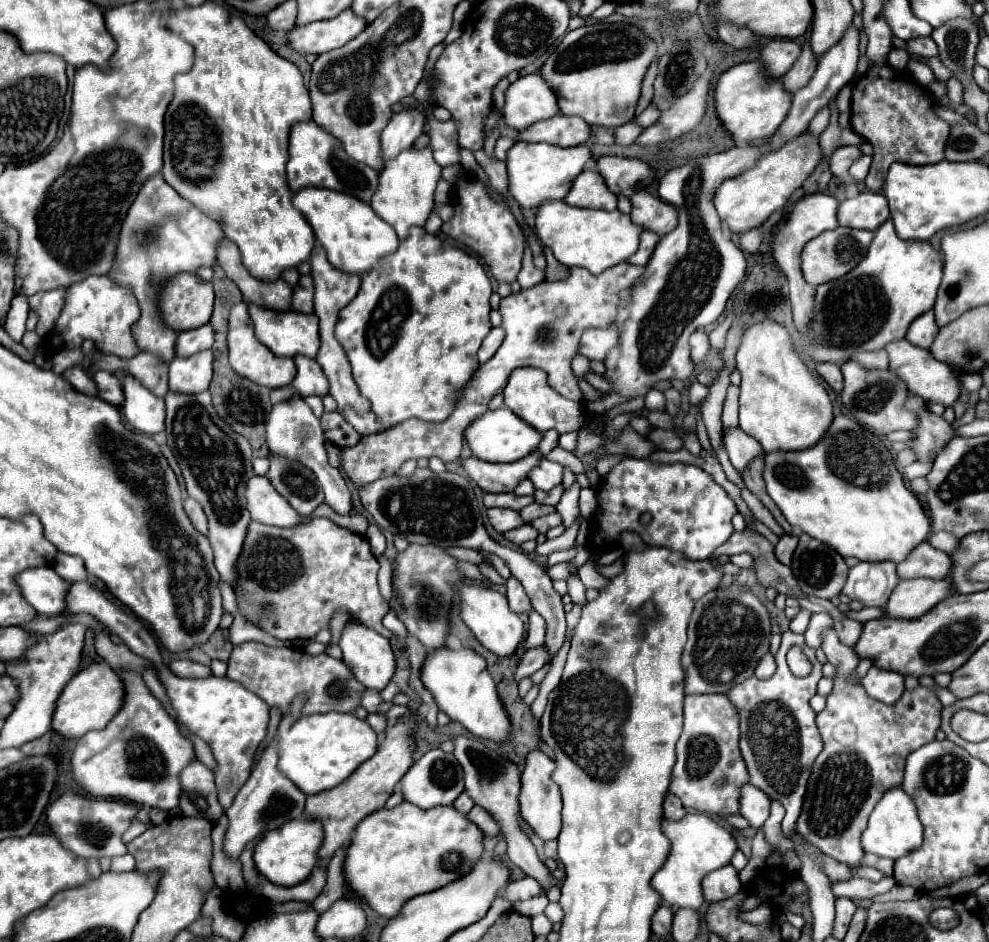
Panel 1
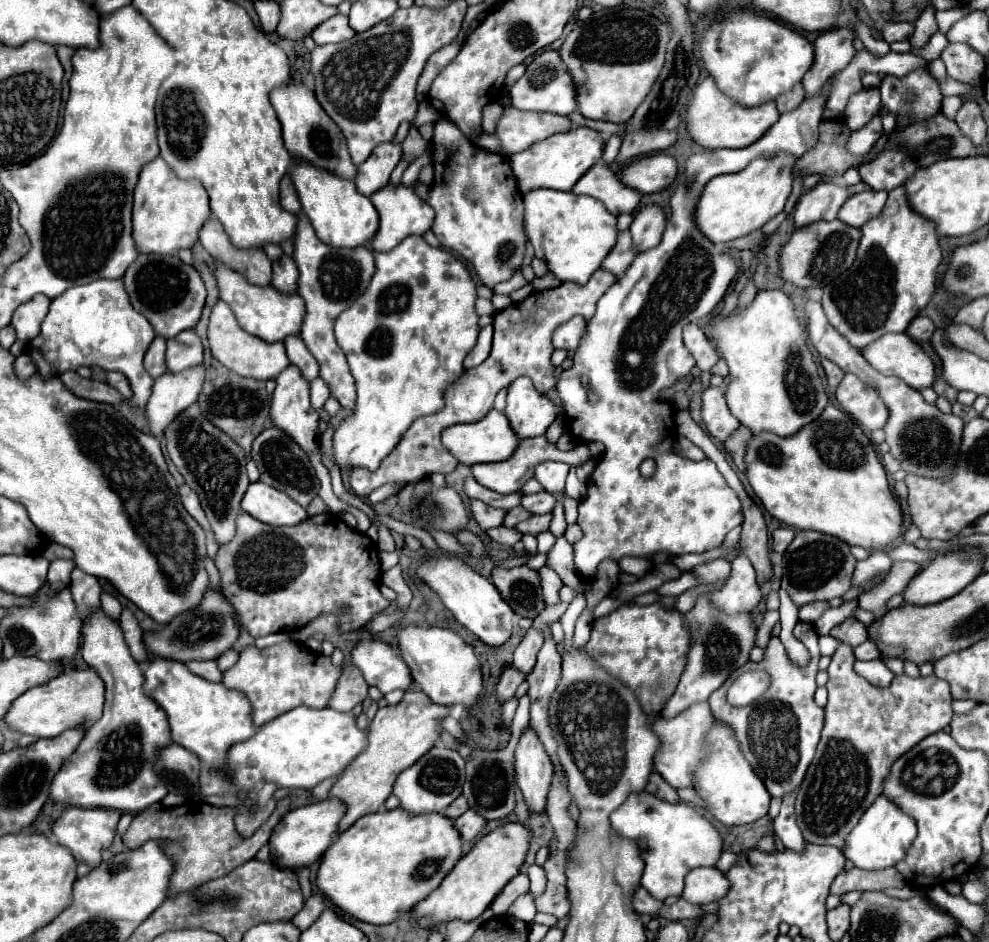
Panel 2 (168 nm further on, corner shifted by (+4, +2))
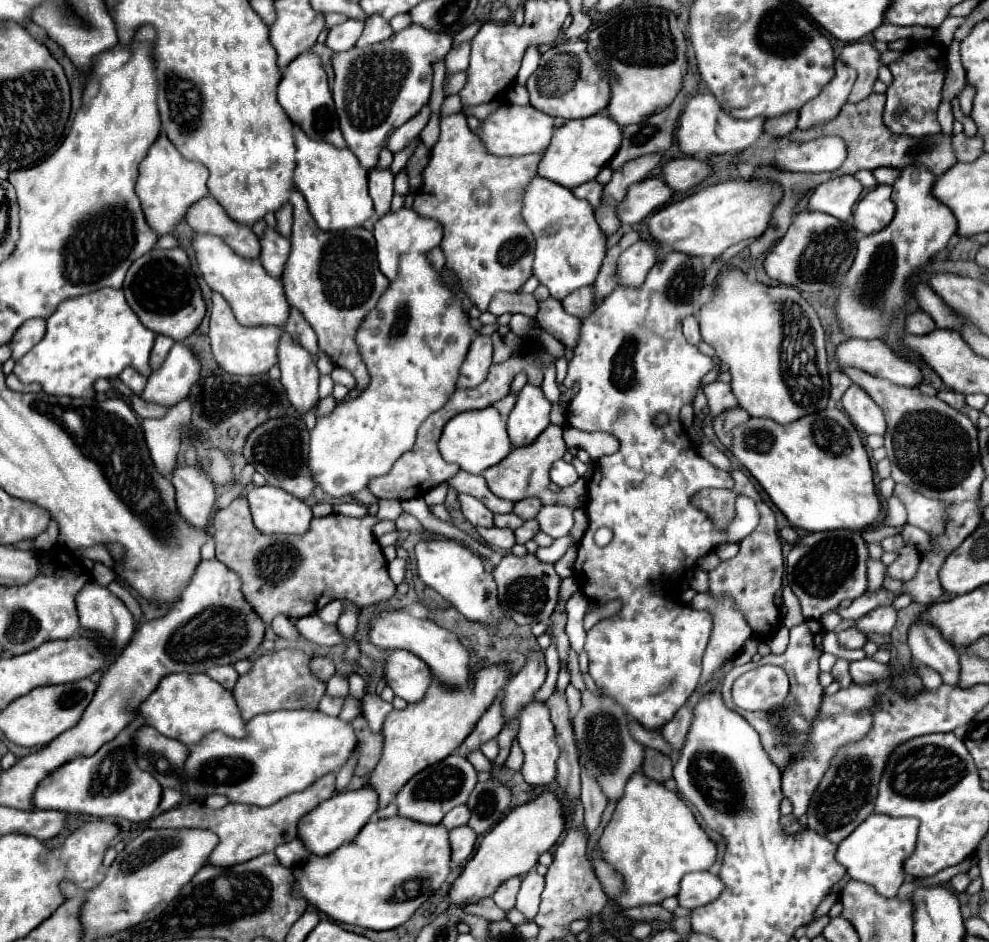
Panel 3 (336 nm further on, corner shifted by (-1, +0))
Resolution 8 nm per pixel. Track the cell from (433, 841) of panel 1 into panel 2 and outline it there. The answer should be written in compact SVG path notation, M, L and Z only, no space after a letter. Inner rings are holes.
M402 808L374 812L374 814L362 816L358 822L354 822L324 852L318 874L316 874L316 886L320 888L320 892L324 896L328 896L332 900L334 906L338 906L348 916L352 916L360 922L376 924L376 926L390 924L390 922L406 916L412 910L412 906L416 906L434 888L438 888L440 882L446 878L446 874L456 866L460 856L462 856L460 834L454 830L452 820L446 818L444 814L412 816L410 812L406 812Z

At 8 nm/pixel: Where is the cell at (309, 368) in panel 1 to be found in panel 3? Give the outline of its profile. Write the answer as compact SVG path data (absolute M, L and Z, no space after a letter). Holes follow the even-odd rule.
M291 308L291 316L283 328L299 346L303 346L313 360L319 358L319 346L317 346L317 336L313 332L313 328L305 322L305 318L301 316L301 312L297 312L295 308Z

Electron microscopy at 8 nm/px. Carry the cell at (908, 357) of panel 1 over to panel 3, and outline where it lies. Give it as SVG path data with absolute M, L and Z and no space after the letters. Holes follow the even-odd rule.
M847 340L837 346L835 362L855 366L899 386L919 386L923 372L917 362L897 354L885 340Z

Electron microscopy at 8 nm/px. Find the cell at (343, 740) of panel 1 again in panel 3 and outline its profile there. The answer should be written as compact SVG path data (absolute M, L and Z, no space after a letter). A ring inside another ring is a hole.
M277 710L255 716L247 722L247 736L241 740L213 732L199 746L191 748L185 772L185 794L223 794L231 802L269 806L277 800L305 790L329 772L339 772L349 760L357 736L349 722L327 716L319 710Z

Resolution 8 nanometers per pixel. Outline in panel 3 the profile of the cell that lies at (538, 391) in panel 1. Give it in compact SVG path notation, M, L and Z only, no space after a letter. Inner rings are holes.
M525 384L517 396L515 408L507 418L507 432L515 446L531 444L549 426L551 404L545 400L543 390L533 384Z

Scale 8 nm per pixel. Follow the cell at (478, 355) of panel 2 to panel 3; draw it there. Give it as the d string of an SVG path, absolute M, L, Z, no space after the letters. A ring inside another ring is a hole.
M479 334L473 338L469 352L463 360L463 366L459 370L459 388L473 388L481 384L487 376L487 370L491 366L491 354L493 354L493 344L489 334Z

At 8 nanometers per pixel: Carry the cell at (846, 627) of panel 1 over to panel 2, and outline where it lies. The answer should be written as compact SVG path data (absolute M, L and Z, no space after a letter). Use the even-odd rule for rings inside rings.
M848 618L848 620L844 620L842 624L834 626L834 628L830 630L830 634L832 634L834 638L842 640L844 644L850 644L852 648L856 648L858 644L862 644L862 642L868 640L868 630L866 630L866 626L864 626L862 622L858 622L856 618Z

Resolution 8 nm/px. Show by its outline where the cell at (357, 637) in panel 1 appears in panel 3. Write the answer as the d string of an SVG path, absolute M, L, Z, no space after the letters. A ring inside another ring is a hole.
M393 650L385 662L387 684L395 692L395 696L417 702L433 682L429 668L423 660L407 650Z

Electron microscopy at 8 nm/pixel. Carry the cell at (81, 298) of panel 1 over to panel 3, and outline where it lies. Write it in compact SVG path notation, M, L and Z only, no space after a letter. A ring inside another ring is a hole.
M101 288L97 292L89 292L85 296L67 298L57 306L57 310L47 318L47 332L45 338L33 346L21 360L17 360L13 372L15 376L25 382L39 382L47 394L55 396L71 396L71 398L93 398L93 382L97 378L111 378L119 376L125 368L135 368L139 374L149 376L149 354L155 342L155 332L145 328L137 314L131 312L125 294L121 288Z

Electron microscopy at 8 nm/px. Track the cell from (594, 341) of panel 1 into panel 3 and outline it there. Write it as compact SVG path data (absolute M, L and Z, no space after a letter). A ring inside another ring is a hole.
M549 298L539 304L537 322L545 332L555 336L569 350L573 350L575 344L579 342L581 320L571 314L565 314L561 308L561 302L555 298Z

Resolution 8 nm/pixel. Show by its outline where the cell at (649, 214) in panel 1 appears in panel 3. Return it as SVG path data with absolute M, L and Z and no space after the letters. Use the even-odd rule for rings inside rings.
M639 238L625 254L619 256L619 278L625 286L639 286L657 262L657 244L651 238Z

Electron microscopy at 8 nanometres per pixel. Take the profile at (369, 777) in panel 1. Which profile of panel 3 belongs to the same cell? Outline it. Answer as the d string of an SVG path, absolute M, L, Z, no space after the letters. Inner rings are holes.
M503 666L483 668L481 672L475 674L473 688L469 686L461 690L447 690L441 684L433 682L419 702L409 704L405 710L389 712L381 730L383 752L379 764L369 776L369 786L379 796L379 808L385 808L389 802L393 802L397 792L417 772L449 756L473 730L475 722L481 718L481 714L489 708L491 700L495 700L495 696L507 682L509 682L507 668Z

